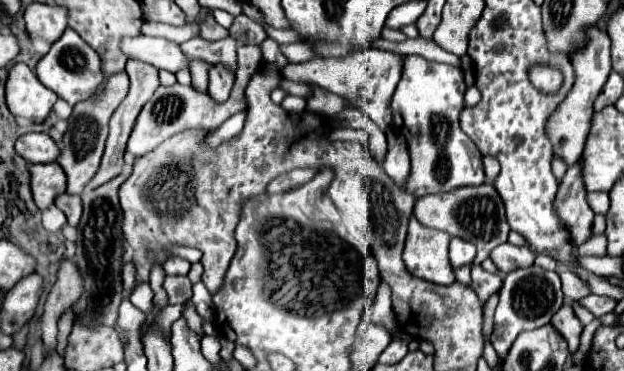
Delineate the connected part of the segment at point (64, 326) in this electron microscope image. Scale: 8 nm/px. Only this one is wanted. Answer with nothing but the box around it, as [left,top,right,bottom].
[56,308,74,354]

